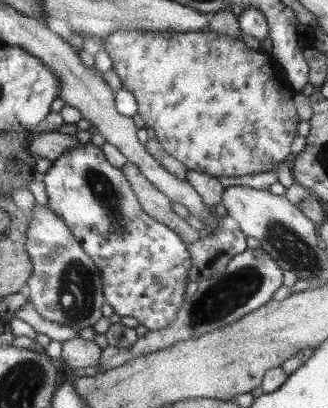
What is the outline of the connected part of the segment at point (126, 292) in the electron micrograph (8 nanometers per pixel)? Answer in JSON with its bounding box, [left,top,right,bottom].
[43,142,193,331]

